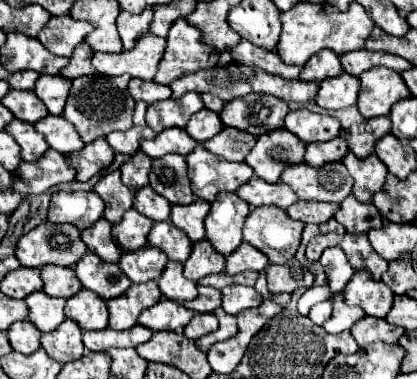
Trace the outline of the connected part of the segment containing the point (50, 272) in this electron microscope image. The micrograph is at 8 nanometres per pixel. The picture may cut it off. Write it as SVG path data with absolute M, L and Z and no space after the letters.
M45 264L41 268L41 280L43 280L43 292L49 296L69 298L81 290L81 282L75 276L73 268Z

